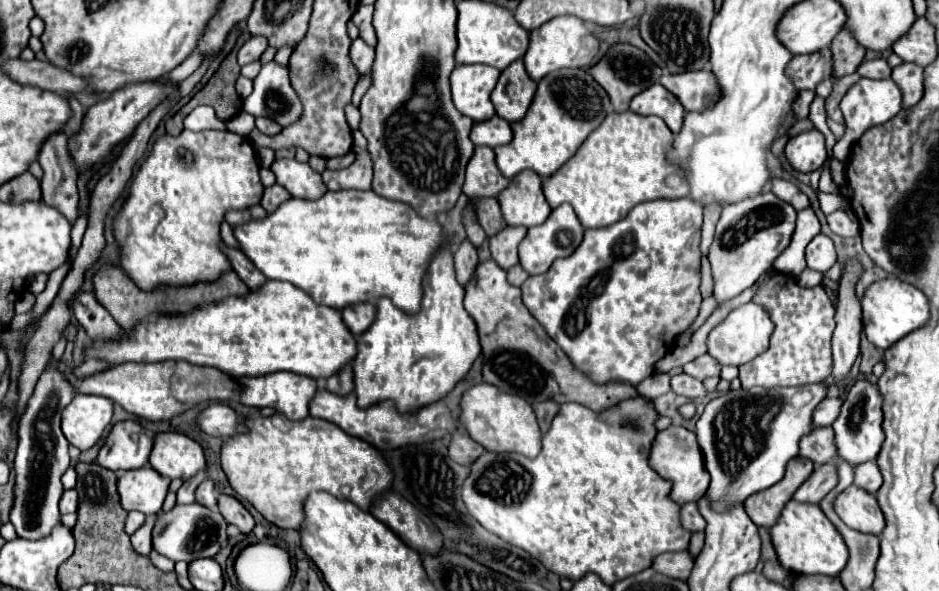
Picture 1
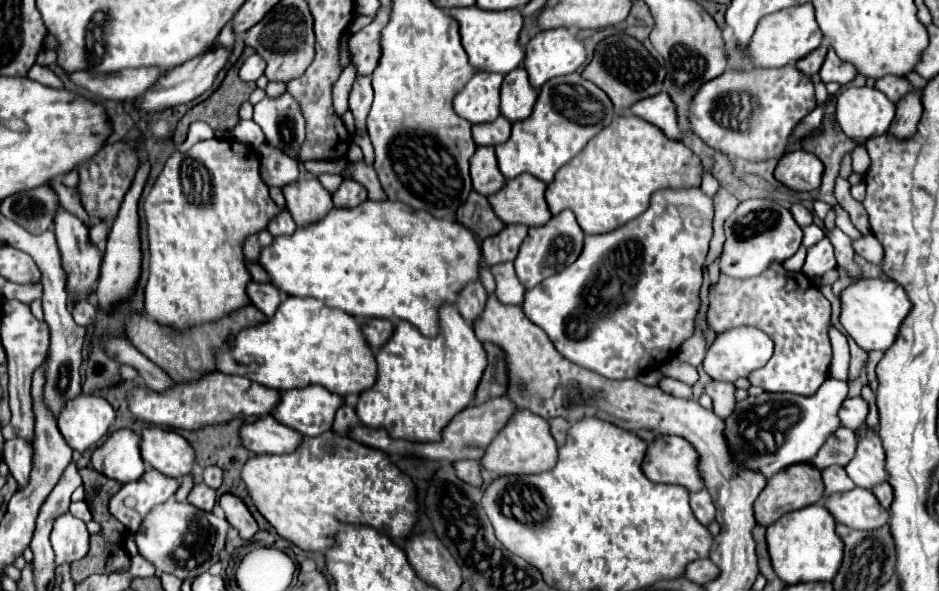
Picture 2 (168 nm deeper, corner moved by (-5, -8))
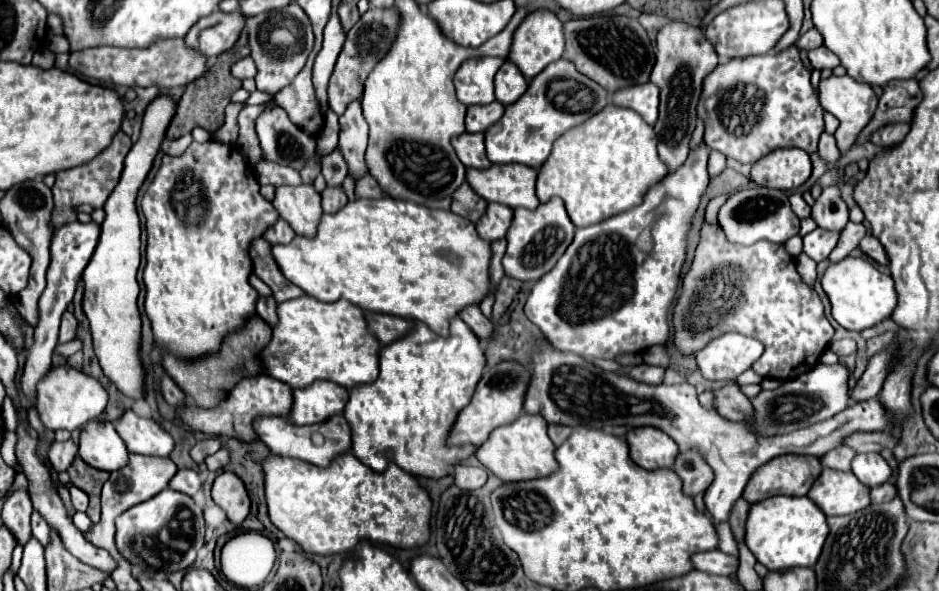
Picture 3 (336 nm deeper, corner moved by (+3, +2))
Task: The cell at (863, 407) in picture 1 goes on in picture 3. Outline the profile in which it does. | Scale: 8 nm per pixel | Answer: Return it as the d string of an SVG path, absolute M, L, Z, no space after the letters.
M858 454L852 460L852 472L868 488L880 486L892 476L892 468L880 454Z

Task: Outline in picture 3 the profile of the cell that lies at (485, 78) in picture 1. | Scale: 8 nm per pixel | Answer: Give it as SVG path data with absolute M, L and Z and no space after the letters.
M494 56L466 60L454 74L458 100L466 106L494 102L494 74L502 64L504 58Z

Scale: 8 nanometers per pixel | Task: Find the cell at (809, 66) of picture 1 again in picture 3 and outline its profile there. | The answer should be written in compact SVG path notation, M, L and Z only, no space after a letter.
M810 28L806 34L802 34L796 42L798 48L804 48L804 50L814 50L818 46L822 46L824 40L822 40L822 34L816 30L816 28Z

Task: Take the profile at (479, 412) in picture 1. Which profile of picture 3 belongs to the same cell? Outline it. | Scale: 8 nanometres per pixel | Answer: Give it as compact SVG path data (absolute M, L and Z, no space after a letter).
M524 412L516 422L490 432L488 440L478 448L476 458L502 482L520 482L540 476L546 478L548 474L554 474L558 470L558 462L554 458L556 446L548 438L546 428L548 424L542 416L532 416Z

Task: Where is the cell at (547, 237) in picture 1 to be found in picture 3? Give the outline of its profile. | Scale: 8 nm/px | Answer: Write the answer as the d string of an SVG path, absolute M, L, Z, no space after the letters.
M550 198L546 204L540 204L536 210L524 210L516 208L512 224L508 228L506 240L508 240L508 250L502 258L504 272L512 278L518 280L538 280L546 272L554 268L558 258L564 254L564 250L570 246L574 238L576 226L566 214L564 202L560 198Z

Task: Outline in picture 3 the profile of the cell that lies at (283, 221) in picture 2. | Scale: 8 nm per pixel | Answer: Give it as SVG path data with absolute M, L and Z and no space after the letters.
M280 218L272 228L266 230L264 240L270 242L270 244L288 244L288 242L292 242L294 236L296 236L296 234L294 234L294 230L290 228L290 224Z

